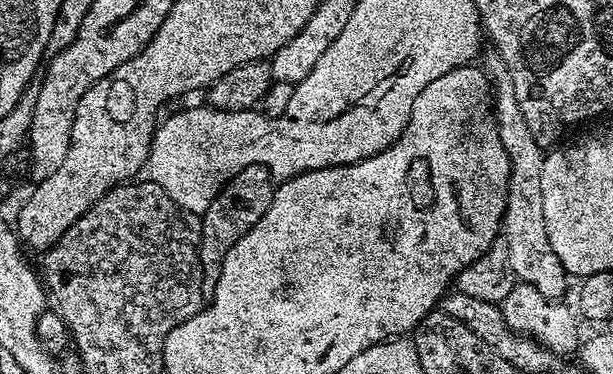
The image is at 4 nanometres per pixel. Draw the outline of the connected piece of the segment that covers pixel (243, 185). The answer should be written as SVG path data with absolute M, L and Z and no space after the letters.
M267 166L243 167L243 171L239 171L239 175L232 177L219 191L219 195L215 195L211 207L200 214L197 258L201 261L201 271L206 282L217 280L227 251L231 251L231 247L235 247L235 243L239 243L239 239L243 239L243 235L247 235L247 231L259 223L259 219L263 219L273 198L274 188L275 177Z

